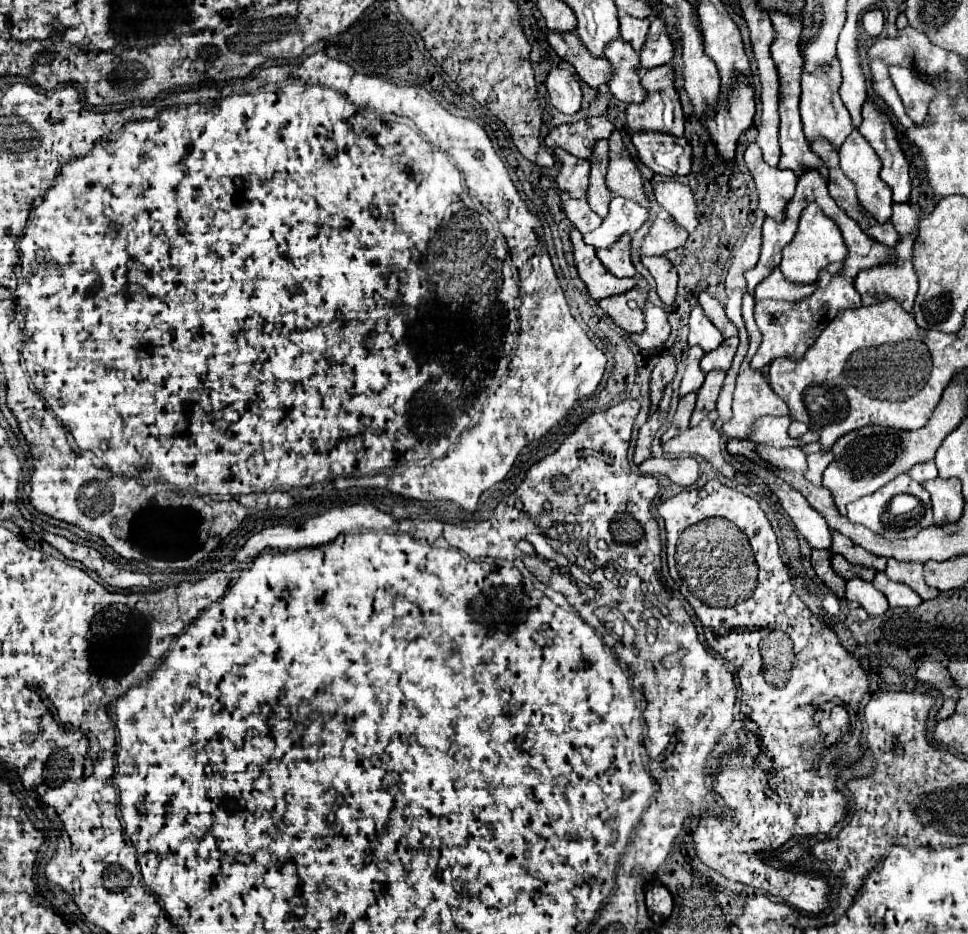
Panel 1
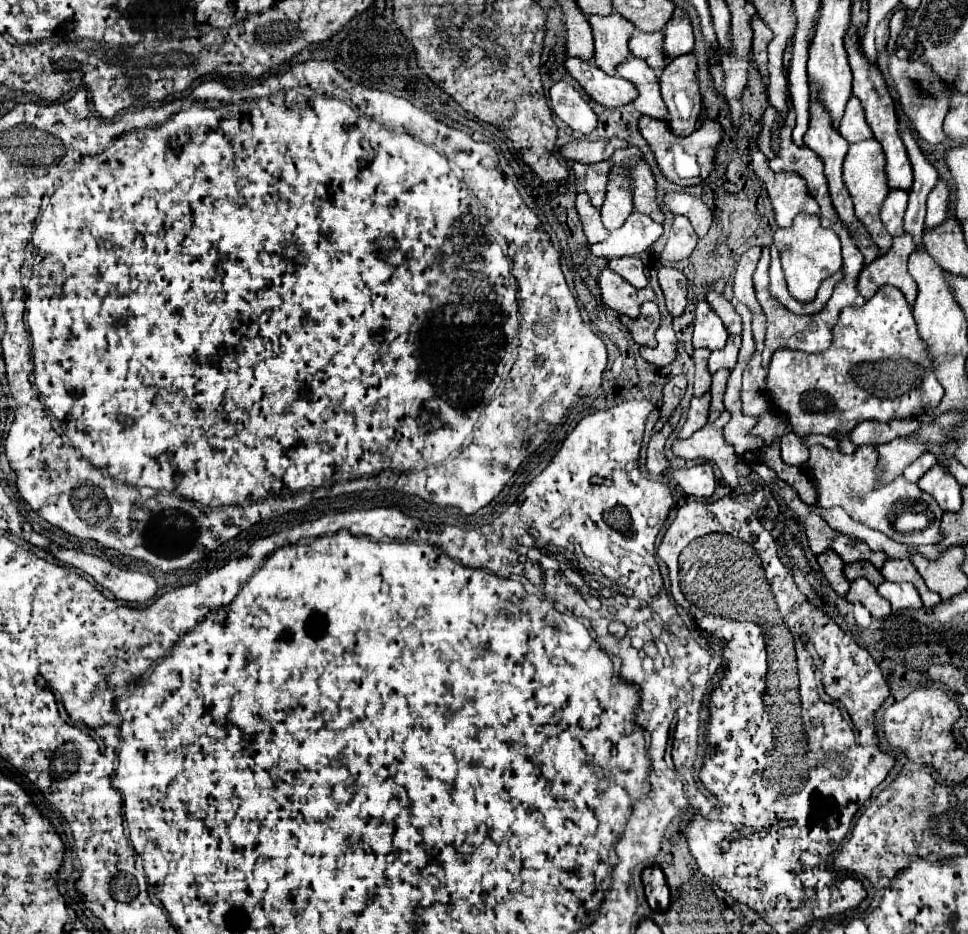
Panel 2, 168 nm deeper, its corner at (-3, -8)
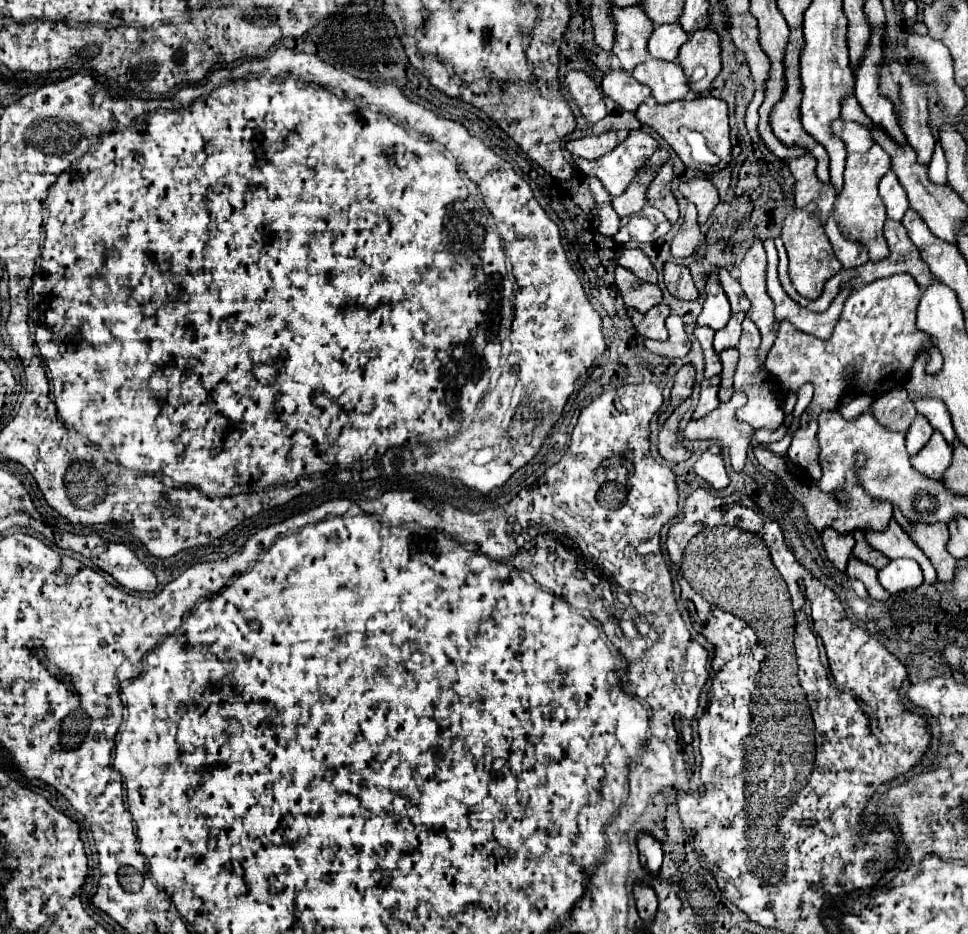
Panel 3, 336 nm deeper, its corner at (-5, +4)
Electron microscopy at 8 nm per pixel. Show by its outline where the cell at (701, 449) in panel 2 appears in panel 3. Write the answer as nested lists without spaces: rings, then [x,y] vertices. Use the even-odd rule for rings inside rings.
[[[736,391],[728,403],[722,403],[710,415],[702,419],[692,419],[684,429],[684,439],[714,439],[728,449],[730,463],[734,471],[742,471],[746,463],[746,451],[754,429],[746,423],[738,423],[734,413],[746,403],[746,395]]]

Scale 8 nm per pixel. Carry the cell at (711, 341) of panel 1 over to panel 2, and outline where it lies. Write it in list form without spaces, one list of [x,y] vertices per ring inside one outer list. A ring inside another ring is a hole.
[[[700,301],[696,307],[692,345],[714,351],[714,349],[722,349],[726,339],[728,339],[728,331],[722,319],[712,311],[708,301]]]

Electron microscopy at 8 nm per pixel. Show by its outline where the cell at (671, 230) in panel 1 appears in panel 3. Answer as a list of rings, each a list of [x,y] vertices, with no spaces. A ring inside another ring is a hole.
[[[688,203],[684,223],[682,223],[680,231],[676,233],[672,245],[670,245],[672,257],[688,257],[688,255],[692,255],[698,241],[700,241],[700,229],[698,229],[698,221],[696,221],[696,207],[692,203]]]

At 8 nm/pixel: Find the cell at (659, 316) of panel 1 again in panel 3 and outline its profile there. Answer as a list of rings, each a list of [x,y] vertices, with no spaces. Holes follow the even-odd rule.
[[[670,315],[666,319],[666,329],[668,329],[668,339],[666,341],[654,341],[654,339],[646,339],[644,345],[648,351],[662,355],[662,357],[684,357],[690,351],[690,339],[686,337],[684,331],[684,323],[678,315]]]

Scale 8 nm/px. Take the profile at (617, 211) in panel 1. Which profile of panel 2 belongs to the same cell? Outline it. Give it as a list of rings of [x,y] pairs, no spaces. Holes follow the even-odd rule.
[[[634,211],[626,223],[612,231],[610,237],[602,243],[590,245],[592,253],[606,259],[618,259],[626,255],[638,255],[646,249],[650,249],[662,235],[662,225],[646,217],[644,213]]]

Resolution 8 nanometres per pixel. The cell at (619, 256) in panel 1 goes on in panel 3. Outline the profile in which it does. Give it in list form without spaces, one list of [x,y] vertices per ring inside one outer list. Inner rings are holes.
[[[626,249],[622,253],[622,257],[618,259],[618,265],[622,265],[628,271],[632,271],[642,281],[656,283],[656,269],[654,269],[652,261],[640,249]]]

